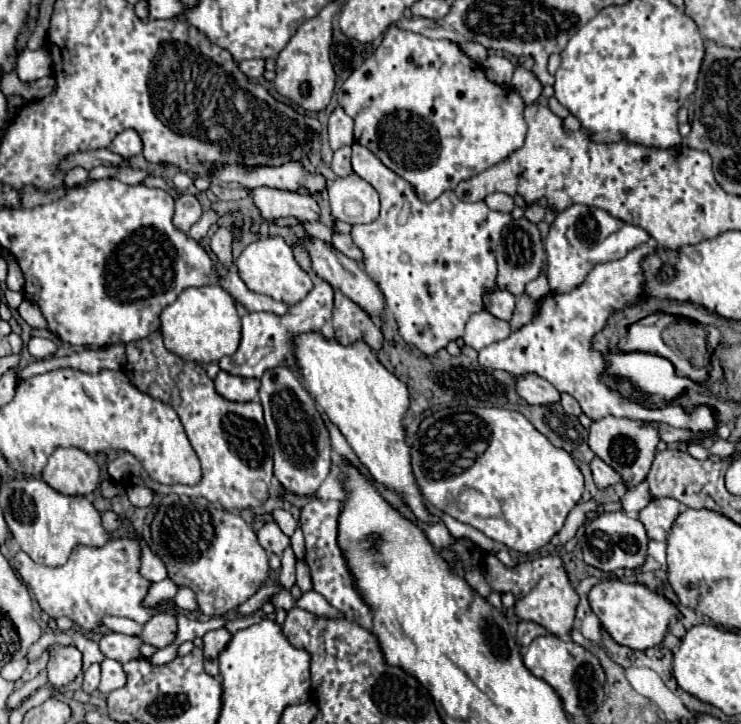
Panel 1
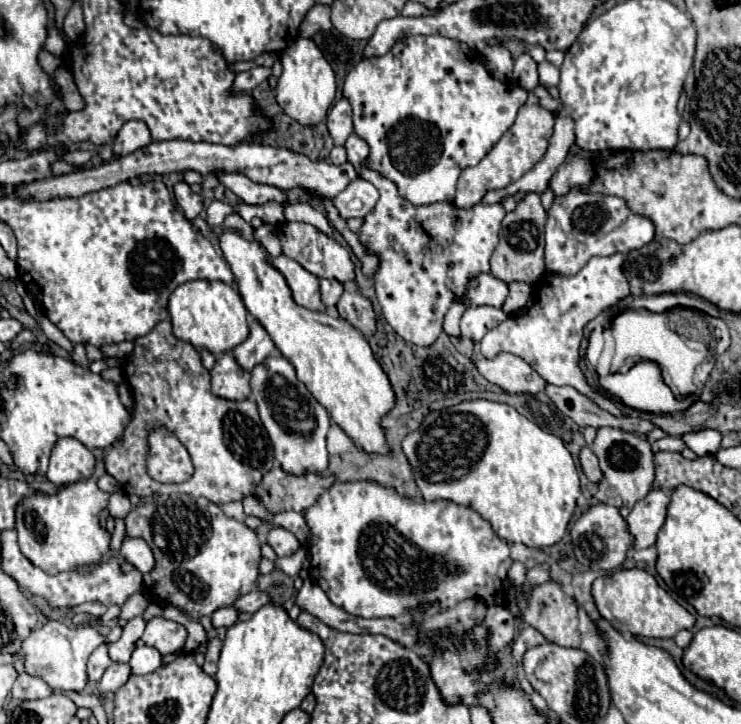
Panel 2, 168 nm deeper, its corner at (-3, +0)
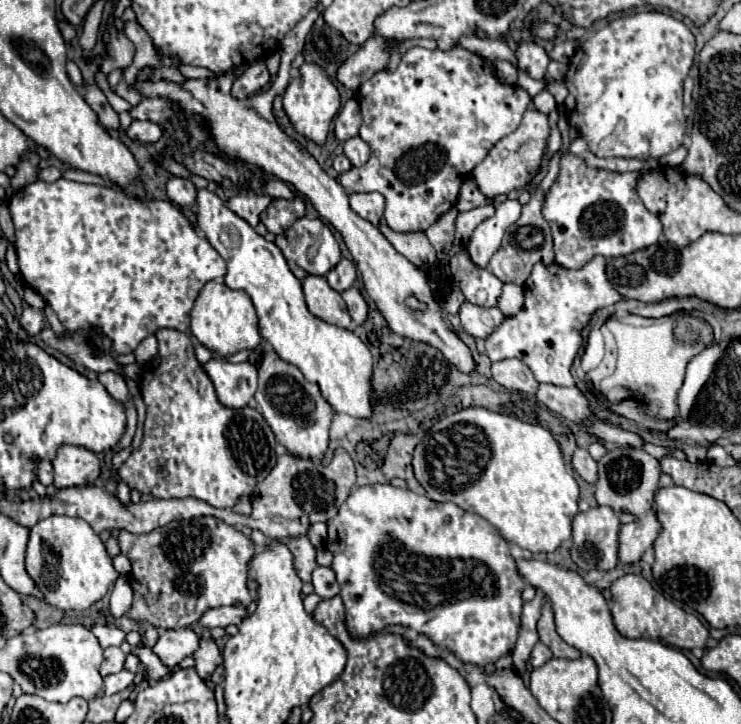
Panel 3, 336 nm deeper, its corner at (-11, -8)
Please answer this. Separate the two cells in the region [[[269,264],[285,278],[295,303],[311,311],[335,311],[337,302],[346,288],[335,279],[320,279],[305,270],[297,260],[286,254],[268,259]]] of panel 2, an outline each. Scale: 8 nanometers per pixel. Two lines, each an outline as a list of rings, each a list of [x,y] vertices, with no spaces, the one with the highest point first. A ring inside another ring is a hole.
[[[286,254],[268,259],[268,262],[285,278],[295,303],[311,311],[326,311],[321,301],[320,278],[305,270],[297,260],[292,260]]]
[[[320,279],[320,295],[326,310],[335,311],[346,287],[335,279]]]

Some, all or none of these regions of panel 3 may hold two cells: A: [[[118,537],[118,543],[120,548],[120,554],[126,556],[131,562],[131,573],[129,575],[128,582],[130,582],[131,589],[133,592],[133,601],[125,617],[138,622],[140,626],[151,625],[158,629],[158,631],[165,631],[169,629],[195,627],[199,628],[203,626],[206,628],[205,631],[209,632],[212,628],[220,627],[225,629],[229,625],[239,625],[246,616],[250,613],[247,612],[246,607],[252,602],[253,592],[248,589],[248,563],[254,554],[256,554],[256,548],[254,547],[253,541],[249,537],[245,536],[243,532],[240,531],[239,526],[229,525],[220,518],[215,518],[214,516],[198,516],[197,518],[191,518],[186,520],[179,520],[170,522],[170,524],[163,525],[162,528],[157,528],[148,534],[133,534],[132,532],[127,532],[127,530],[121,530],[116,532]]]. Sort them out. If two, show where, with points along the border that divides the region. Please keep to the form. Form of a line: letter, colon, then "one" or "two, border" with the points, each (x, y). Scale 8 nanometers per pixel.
A: two, border (245, 607), (238, 604), (209, 607), (195, 622), (196, 625)

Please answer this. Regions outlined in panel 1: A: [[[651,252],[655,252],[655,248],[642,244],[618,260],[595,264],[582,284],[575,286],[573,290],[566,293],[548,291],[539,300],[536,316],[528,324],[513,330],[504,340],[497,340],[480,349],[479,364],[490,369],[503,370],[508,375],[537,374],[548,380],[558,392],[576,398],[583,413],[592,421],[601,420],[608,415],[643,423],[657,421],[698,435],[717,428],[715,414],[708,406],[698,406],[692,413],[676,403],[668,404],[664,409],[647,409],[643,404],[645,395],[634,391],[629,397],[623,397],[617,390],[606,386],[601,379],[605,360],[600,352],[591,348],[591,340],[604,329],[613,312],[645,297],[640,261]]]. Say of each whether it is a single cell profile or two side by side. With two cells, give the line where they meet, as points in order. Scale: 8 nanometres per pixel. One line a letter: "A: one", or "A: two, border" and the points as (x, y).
A: one

